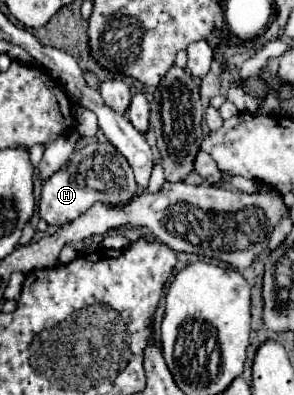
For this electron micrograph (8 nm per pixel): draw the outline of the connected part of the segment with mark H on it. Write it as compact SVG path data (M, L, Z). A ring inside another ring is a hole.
M89 142L73 152L71 166L67 170L59 170L47 178L39 200L39 216L51 226L63 226L87 212L93 202L123 204L135 194L137 182L133 178L133 170L129 162L115 150L115 146L111 142Z

